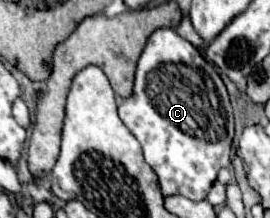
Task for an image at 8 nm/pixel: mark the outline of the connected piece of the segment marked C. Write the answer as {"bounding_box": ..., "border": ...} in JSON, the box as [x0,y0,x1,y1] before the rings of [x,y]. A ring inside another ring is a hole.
{"bounding_box":[119,28,233,200],"border":[[[173,28],[155,30],[139,58],[133,94],[119,106],[119,118],[141,142],[145,162],[159,178],[163,196],[181,194],[189,200],[205,200],[219,168],[231,168],[233,108],[215,66],[203,58],[199,48],[183,40]]]}

